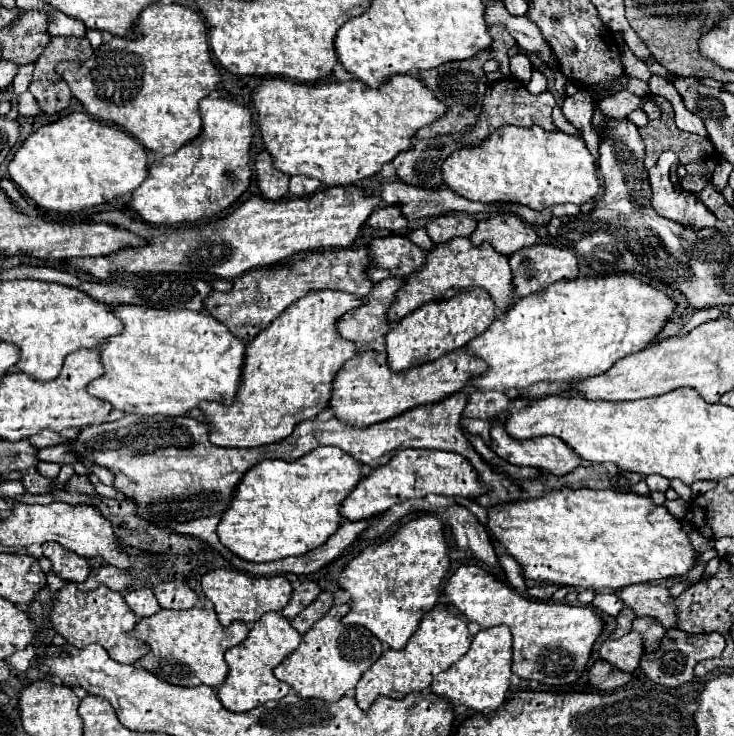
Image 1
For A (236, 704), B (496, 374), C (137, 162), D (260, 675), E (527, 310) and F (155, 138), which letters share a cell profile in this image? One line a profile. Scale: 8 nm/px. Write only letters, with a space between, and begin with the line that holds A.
A D
B E
C
F

